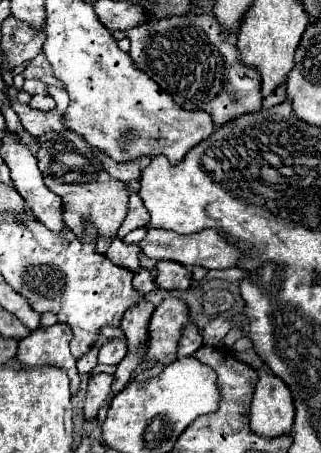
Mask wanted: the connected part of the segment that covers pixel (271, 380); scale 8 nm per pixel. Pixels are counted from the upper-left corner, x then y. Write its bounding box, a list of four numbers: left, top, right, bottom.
[250,369,294,437]

